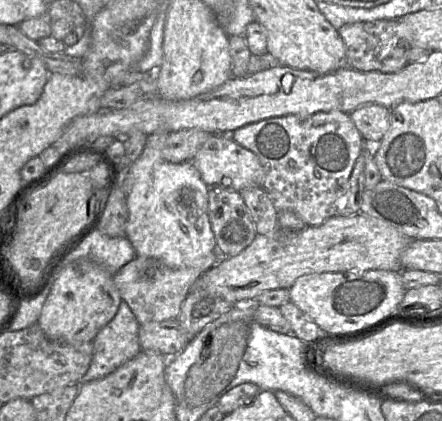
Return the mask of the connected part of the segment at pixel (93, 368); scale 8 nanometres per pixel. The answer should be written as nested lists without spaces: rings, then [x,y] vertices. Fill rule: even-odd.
[[[121,300],[116,315],[92,340],[92,360],[80,384],[107,376],[143,351],[138,332],[139,323],[134,313]]]

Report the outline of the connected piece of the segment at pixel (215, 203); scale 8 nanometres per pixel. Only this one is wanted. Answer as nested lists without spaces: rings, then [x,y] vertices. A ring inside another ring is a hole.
[[[223,186],[210,187],[208,216],[223,257],[236,256],[248,247],[257,235],[245,201],[238,191]]]

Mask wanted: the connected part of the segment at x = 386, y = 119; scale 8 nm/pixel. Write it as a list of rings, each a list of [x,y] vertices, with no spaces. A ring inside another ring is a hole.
[[[368,104],[355,109],[350,118],[367,145],[377,145],[391,124],[392,110],[379,105]]]

